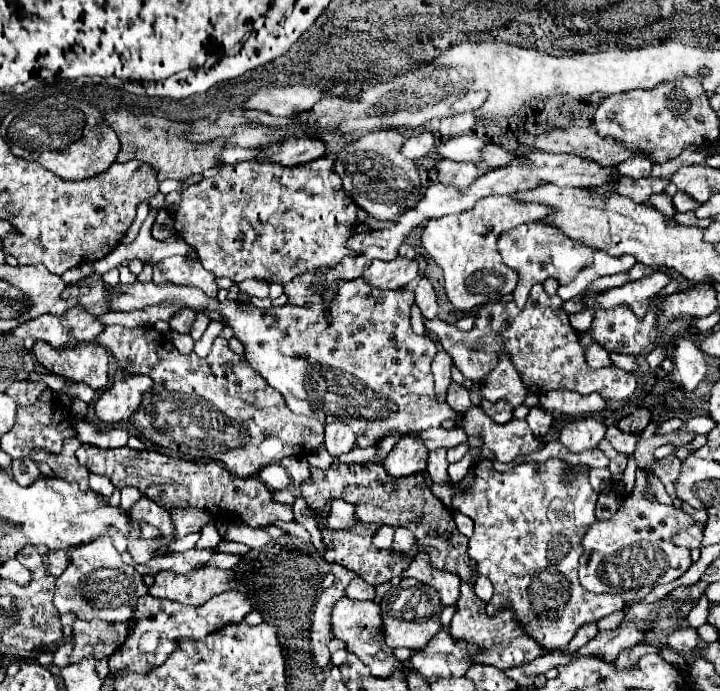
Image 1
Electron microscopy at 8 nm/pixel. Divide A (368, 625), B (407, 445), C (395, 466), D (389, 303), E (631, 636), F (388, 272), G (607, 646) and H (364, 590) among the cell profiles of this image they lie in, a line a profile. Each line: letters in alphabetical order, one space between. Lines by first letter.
A
B C
D
E G
F
H

